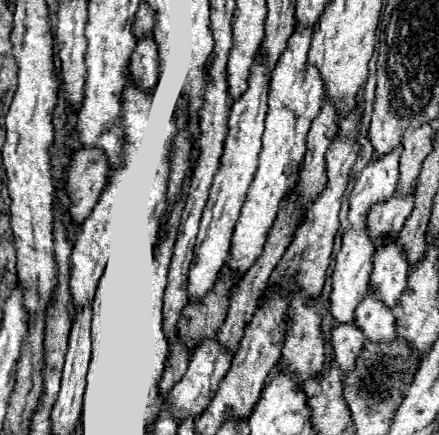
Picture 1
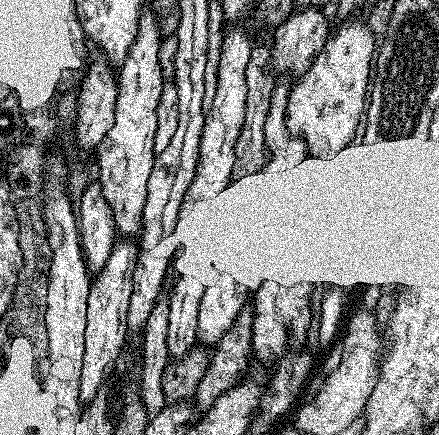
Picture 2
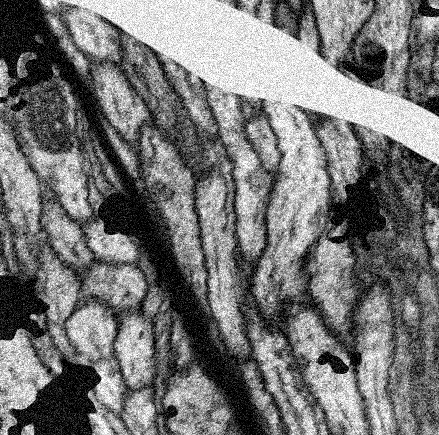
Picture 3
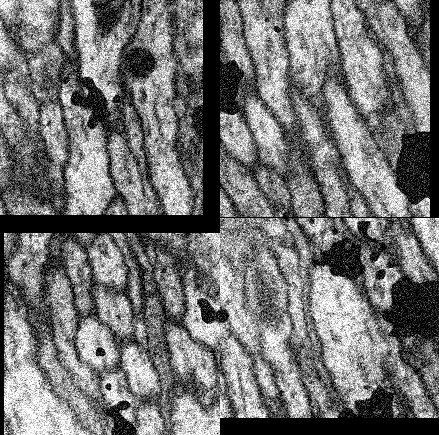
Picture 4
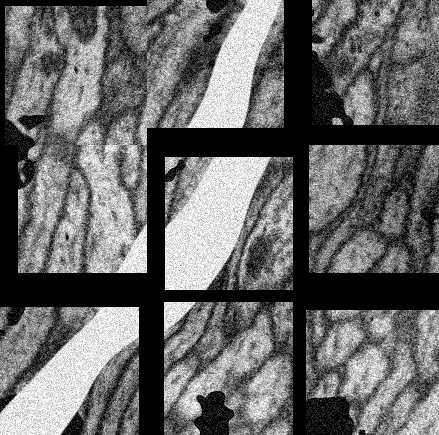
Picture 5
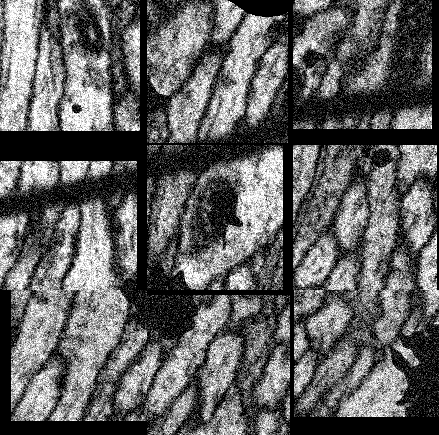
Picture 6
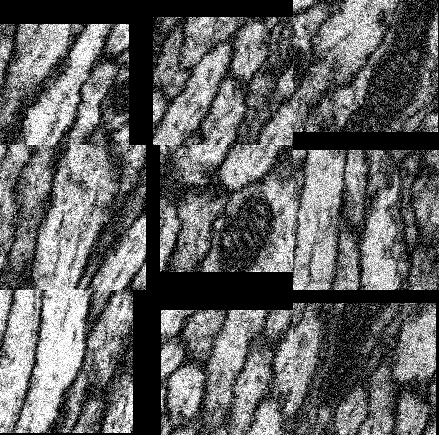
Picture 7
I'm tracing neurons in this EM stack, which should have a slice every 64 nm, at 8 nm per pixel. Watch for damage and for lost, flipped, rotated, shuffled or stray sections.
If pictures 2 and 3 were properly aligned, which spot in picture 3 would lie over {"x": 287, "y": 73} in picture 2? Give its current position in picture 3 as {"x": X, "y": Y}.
{"x": 122, "y": 112}

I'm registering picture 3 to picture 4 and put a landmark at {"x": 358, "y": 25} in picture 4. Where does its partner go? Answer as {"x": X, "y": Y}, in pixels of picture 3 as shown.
{"x": 349, "y": 268}

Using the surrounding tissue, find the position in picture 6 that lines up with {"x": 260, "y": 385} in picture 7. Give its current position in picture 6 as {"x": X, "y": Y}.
{"x": 391, "y": 329}

